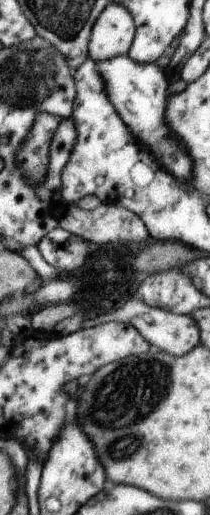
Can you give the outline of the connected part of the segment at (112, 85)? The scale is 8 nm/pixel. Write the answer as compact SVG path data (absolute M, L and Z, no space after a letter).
M128 55L106 61L94 62L98 75L102 77L103 93L114 106L130 135L135 136L148 151L154 152L163 161L164 168L170 171L180 183L190 183L194 174L194 161L188 155L187 146L168 127L166 120L168 78L156 64L136 63Z

